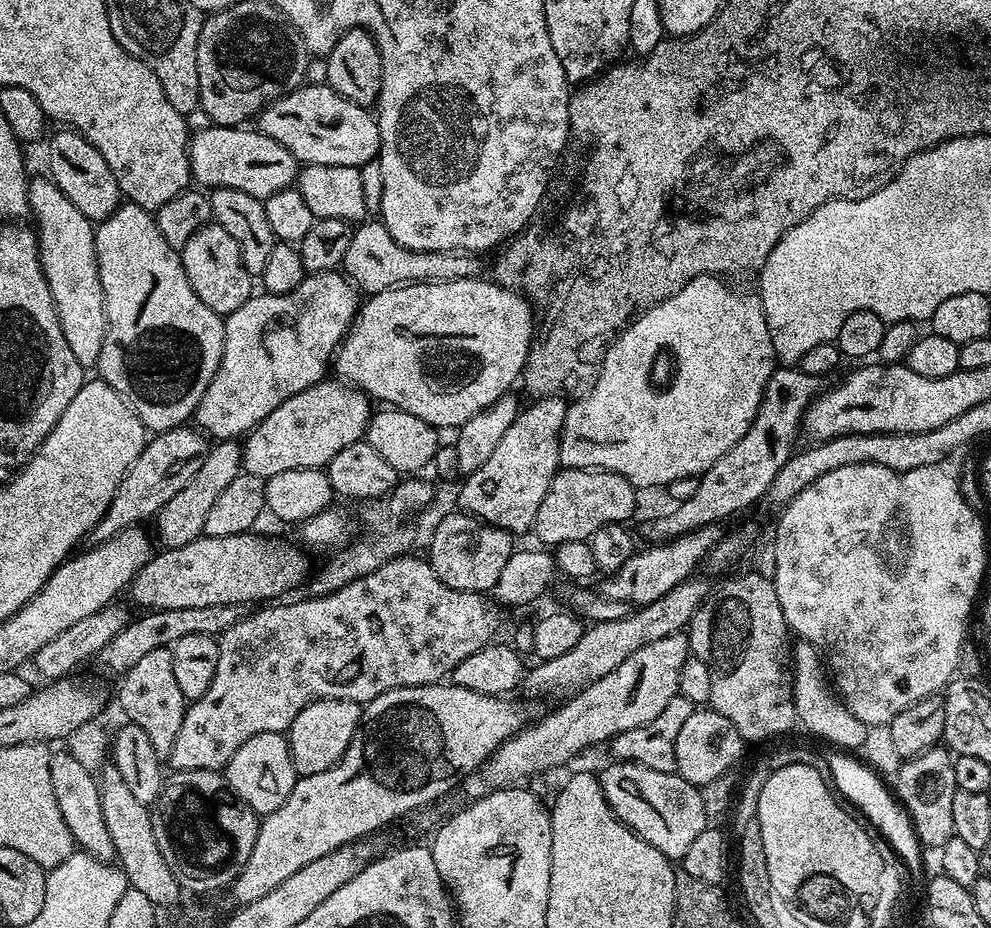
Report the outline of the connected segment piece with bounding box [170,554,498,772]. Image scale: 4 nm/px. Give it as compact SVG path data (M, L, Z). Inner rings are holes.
M413 554L400 555L385 564L373 573L366 574L356 581L342 586L337 592L330 593L328 596L315 596L305 598L306 600L296 600L293 604L288 602L276 602L271 606L261 607L254 616L246 619L239 619L237 624L231 626L227 631L218 636L220 653L218 654L218 666L214 670L214 678L210 682L210 690L202 694L202 698L187 705L182 722L182 730L178 730L178 738L174 742L174 750L170 757L171 766L178 772L189 772L190 770L217 770L227 769L230 758L238 754L238 750L250 738L258 734L270 734L271 732L287 733L291 729L294 718L306 706L310 706L316 700L354 700L363 706L369 700L378 698L383 692L394 690L400 687L422 687L423 684L439 684L453 670L456 669L458 662L463 658L491 643L498 624L495 614L488 609L487 600L481 593L470 593L466 591L456 591L450 586L446 586L434 574L431 564L427 559L420 560Z

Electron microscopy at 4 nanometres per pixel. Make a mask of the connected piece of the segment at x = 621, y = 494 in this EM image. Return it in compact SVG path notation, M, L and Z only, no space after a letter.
M561 467L550 482L550 490L546 490L546 498L542 498L542 506L538 506L534 533L544 546L587 541L608 524L627 522L636 512L636 496L631 482L613 472Z

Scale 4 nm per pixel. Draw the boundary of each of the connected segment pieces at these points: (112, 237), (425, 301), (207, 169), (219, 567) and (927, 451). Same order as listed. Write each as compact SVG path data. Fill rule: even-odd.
M121 203L116 213L96 228L96 265L104 291L108 329L102 342L99 379L105 380L134 410L149 433L159 434L179 428L193 419L202 394L210 386L224 349L225 317L210 310L194 294L177 249L162 238L155 215L137 204Z
M465 278L462 280L446 280L434 284L406 284L399 288L387 288L384 292L378 292L367 297L368 300L359 305L356 319L353 320L348 335L344 337L334 357L334 372L341 381L347 382L351 387L361 391L373 401L381 400L381 405L391 406L401 412L409 412L418 418L422 418L427 424L431 424L437 430L452 428L458 430L474 414L486 410L498 398L509 395L513 391L512 383L521 379L524 363L528 360L528 348L532 344L534 335L534 308L521 293L513 292L510 288L501 288L491 279Z
M248 126L207 127L197 136L195 133L188 142L192 178L201 189L233 188L256 196L263 202L283 188L293 187L298 176L298 161L277 140L259 130L251 132Z
M255 531L234 534L226 538L214 538L202 535L199 540L190 542L181 548L168 548L160 556L153 555L148 565L136 576L130 585L132 600L140 610L189 610L194 607L210 607L222 605L243 606L272 602L284 598L287 592L292 592L300 583L309 579L308 556L303 547L295 548L284 540L267 540L264 536L256 536Z
M885 434L882 436L840 436L837 439L825 441L812 448L793 453L793 456L774 474L774 482L770 482L768 493L764 495L762 508L775 513L783 509L802 490L806 490L816 481L819 476L826 474L835 468L841 468L847 464L870 464L882 468L889 468L891 472L909 472L912 468L931 468L947 461L949 456L944 453L946 448L936 448L936 442L942 440L944 436L934 436L932 442L930 438L919 438L910 434Z

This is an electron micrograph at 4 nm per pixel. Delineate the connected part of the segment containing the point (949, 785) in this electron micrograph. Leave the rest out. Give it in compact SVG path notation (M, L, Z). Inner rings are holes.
M937 746L926 750L913 760L905 760L894 777L894 792L912 820L913 830L925 849L939 850L950 839L954 830L954 813L950 806L958 791L954 782L954 756L947 747Z

